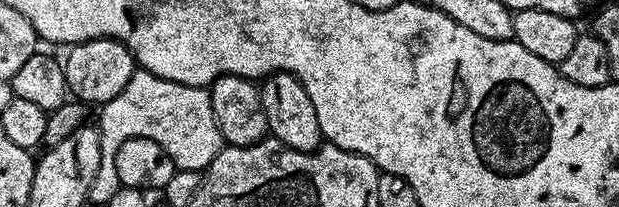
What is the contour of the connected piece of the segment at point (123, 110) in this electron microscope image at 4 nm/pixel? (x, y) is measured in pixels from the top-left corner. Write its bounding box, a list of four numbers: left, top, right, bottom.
[99,67,223,171]

